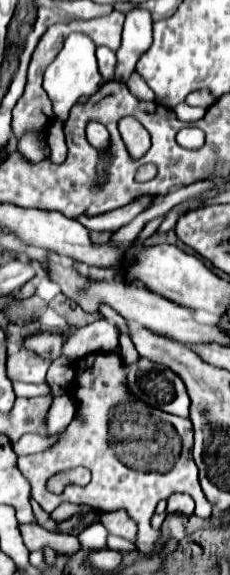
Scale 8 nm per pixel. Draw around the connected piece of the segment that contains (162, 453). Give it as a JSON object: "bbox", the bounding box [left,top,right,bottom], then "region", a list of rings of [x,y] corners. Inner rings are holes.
{"bbox":[18,352,212,556],"region":[[[98,352],[80,358],[76,362],[76,382],[70,388],[70,394],[76,398],[78,410],[84,414],[84,422],[74,418],[54,448],[18,458],[20,472],[32,484],[32,498],[42,506],[44,512],[52,512],[64,500],[74,504],[88,504],[98,512],[126,510],[128,516],[138,524],[136,548],[144,556],[156,552],[158,540],[162,536],[162,530],[150,526],[150,518],[154,516],[156,504],[160,500],[168,500],[172,494],[182,492],[192,496],[196,502],[196,516],[208,518],[212,514],[212,506],[204,498],[198,484],[198,468],[192,460],[192,422],[188,418],[172,416],[128,398],[124,388],[124,362],[120,356]],[[118,408],[120,422],[132,424],[132,444],[130,436],[112,440],[112,412],[118,412]],[[76,466],[84,466],[92,472],[90,484],[68,484],[60,496],[46,488],[50,476],[72,470]]]}

